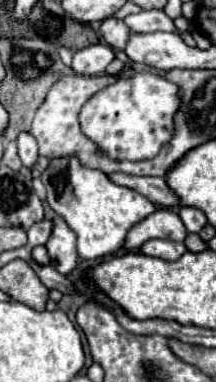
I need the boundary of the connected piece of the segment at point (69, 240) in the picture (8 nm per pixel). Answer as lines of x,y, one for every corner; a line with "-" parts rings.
60,216
54,218
54,228
46,242
46,250
48,250
48,256
54,260
52,266
60,274
68,276
76,268
76,264
78,264
76,236

